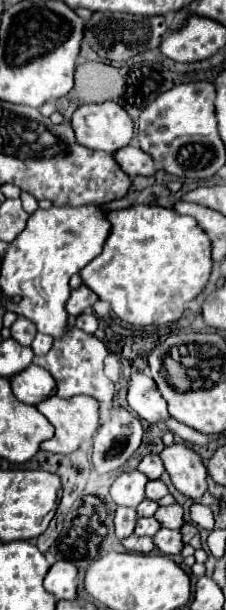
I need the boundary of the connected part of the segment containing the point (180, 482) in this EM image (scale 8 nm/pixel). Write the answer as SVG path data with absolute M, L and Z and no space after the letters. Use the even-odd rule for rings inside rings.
M171 445L159 453L171 481L179 493L199 501L207 491L207 469L201 457L185 445Z

